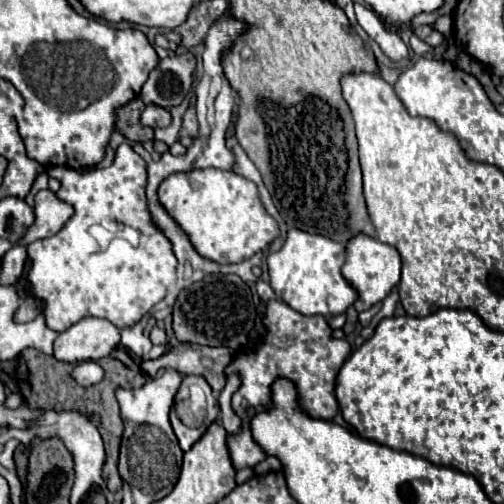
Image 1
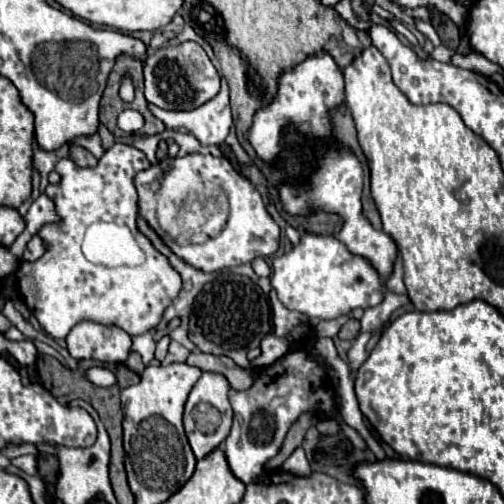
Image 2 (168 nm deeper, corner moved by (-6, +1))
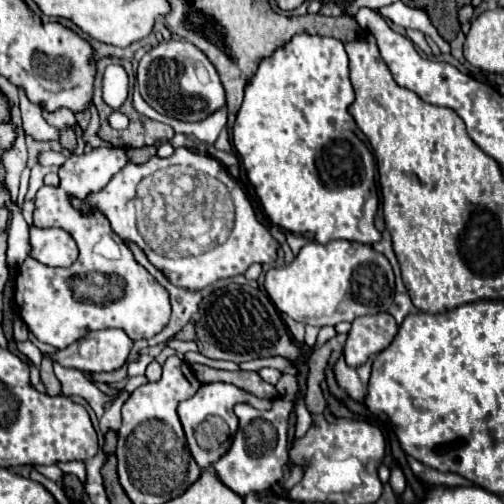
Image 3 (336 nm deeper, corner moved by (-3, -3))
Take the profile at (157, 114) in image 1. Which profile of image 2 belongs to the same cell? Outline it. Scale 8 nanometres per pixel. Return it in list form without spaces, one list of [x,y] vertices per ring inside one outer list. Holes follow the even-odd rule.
[[[124,110],[118,116],[118,126],[124,132],[138,132],[144,126],[144,116],[140,112],[136,112],[136,110]]]

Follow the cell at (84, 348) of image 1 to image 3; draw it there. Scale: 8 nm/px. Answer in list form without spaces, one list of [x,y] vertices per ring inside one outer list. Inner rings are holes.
[[[97,330],[97,332],[87,332],[83,338],[67,346],[65,350],[59,350],[59,362],[65,368],[81,370],[81,372],[111,372],[121,368],[127,362],[127,356],[133,348],[133,340],[123,332],[123,330]]]

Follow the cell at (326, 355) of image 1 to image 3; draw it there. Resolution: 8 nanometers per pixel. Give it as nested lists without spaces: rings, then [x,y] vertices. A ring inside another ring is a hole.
[[[281,396],[273,400],[273,408],[267,412],[255,410],[253,406],[247,406],[247,404],[235,406],[235,414],[239,418],[239,430],[233,438],[231,450],[219,462],[215,462],[213,470],[217,478],[241,498],[247,494],[263,492],[283,478],[283,468],[289,460],[285,442],[287,442],[287,420],[289,420],[291,410],[293,410],[291,400],[283,400]],[[263,422],[267,422],[265,426],[271,430],[269,438],[263,438],[261,434]]]

